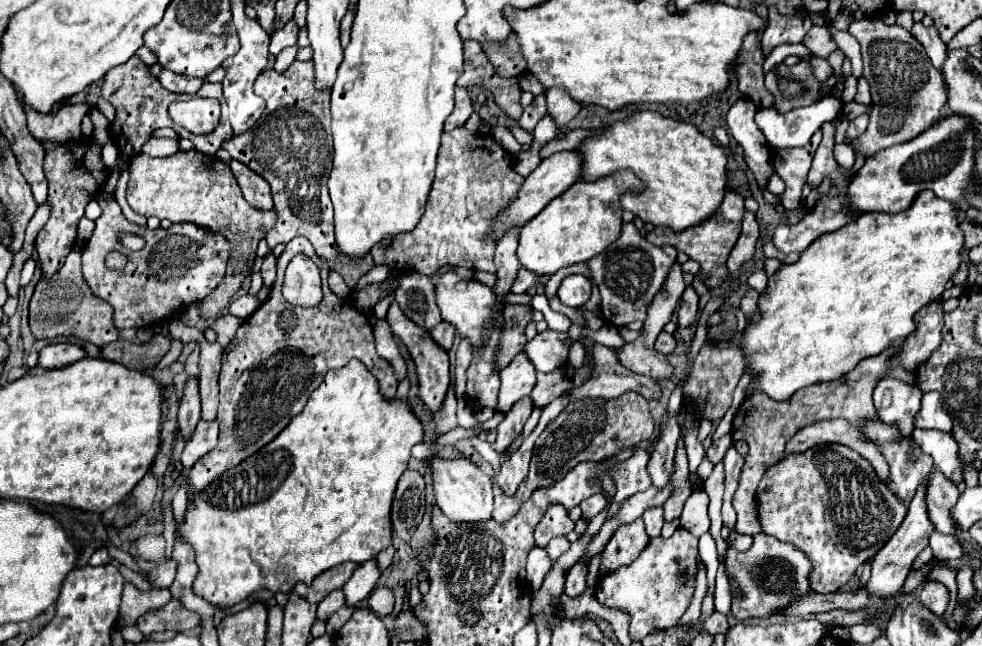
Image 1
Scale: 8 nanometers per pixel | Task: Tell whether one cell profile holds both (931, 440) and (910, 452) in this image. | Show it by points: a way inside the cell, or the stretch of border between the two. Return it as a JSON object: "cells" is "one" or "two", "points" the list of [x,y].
{"cells":"two","points":[[911,436],[912,439],[920,446],[920,449],[922,449],[924,453],[927,453],[928,455],[930,455],[930,457],[932,457],[934,469]]}

